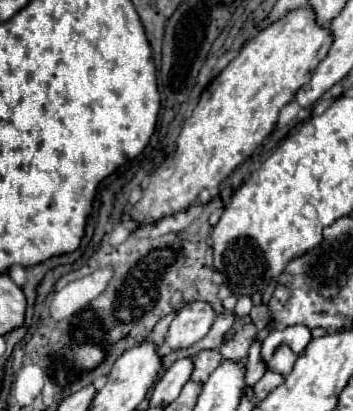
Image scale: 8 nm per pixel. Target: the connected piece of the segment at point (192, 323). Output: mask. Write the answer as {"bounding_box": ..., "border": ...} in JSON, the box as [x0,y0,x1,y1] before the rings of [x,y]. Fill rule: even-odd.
{"bounding_box":[165,300,217,350],"border":[[[191,300],[173,318],[165,342],[171,346],[171,350],[193,346],[209,332],[215,316],[217,314],[209,302]]]}

